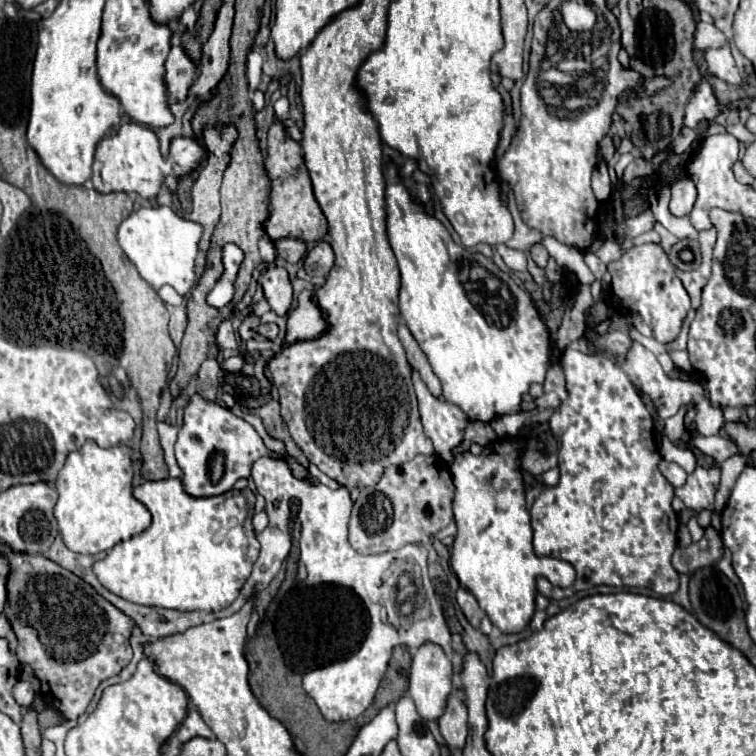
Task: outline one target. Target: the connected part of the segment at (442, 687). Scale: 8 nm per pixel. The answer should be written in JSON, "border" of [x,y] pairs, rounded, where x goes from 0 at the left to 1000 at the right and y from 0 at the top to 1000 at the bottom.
{"border":[[[560,851],[546,866],[541,890],[541,919],[565,954],[581,951],[589,940],[589,922],[599,906],[599,880],[583,853]]]}

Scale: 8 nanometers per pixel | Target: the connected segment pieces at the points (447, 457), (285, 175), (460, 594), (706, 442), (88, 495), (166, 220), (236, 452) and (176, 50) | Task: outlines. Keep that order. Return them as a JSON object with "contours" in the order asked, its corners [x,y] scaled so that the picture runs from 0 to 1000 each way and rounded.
{"contours":[[[[546,488],[546,512],[554,528],[554,544],[562,575],[573,583],[578,602],[586,610],[597,612],[599,610],[597,594],[612,583],[612,570],[620,560],[620,552],[610,544],[610,538],[589,528],[583,530],[573,525],[552,488]]],[[[361,160],[356,168],[356,205],[351,210],[351,224],[358,237],[358,269],[356,290],[351,292],[353,311],[366,319],[374,313],[390,313],[398,319],[425,319],[433,308],[433,290],[417,266],[411,237],[401,213],[398,189],[380,179],[380,171],[372,160]]],[[[604,779],[604,784],[602,784],[602,795],[604,795],[604,800],[610,803],[612,813],[618,816],[618,821],[620,821],[626,829],[634,829],[636,819],[642,816],[642,811],[636,808],[631,792],[628,792],[620,782],[615,782],[615,779]]],[[[903,573],[903,583],[922,591],[927,599],[943,604],[948,612],[956,612],[962,604],[975,599],[975,591],[970,583],[954,578],[954,575],[940,575],[940,578],[925,578],[922,573]]],[[[115,583],[107,594],[91,599],[75,631],[78,660],[73,668],[73,687],[83,718],[94,729],[115,734],[139,731],[200,694],[197,673],[173,652],[173,634],[176,615],[168,589],[134,594],[126,583]]],[[[221,271],[187,274],[176,279],[168,290],[163,290],[157,298],[157,324],[171,340],[171,345],[179,348],[184,364],[202,382],[226,377],[242,394],[246,394],[262,372],[258,341],[263,316],[266,316],[266,298],[237,287]]],[[[261,520],[253,522],[231,586],[231,604],[242,623],[242,644],[250,655],[279,657],[303,649],[313,634],[332,628],[335,612],[348,602],[353,602],[353,591],[324,554],[284,530],[274,530]]],[[[226,62],[226,70],[218,83],[218,94],[221,94],[218,112],[221,112],[224,128],[234,134],[245,134],[263,97],[261,97],[261,86],[255,83],[255,78],[247,73],[242,62]]]]}

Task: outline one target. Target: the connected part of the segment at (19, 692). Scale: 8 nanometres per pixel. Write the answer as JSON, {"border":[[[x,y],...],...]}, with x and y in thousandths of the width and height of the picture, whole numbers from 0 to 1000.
{"border":[[[25,901],[25,903],[17,909],[17,922],[20,922],[20,927],[22,927],[28,935],[41,935],[44,922],[46,922],[46,914],[44,914],[41,903]]]}

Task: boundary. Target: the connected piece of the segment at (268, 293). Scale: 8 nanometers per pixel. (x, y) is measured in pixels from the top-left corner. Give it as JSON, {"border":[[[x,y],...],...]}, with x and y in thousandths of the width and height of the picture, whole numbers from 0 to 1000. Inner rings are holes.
{"border":[[[374,353],[353,356],[353,361],[345,366],[345,380],[358,409],[366,417],[377,417],[388,398],[388,380],[380,358]]]}

